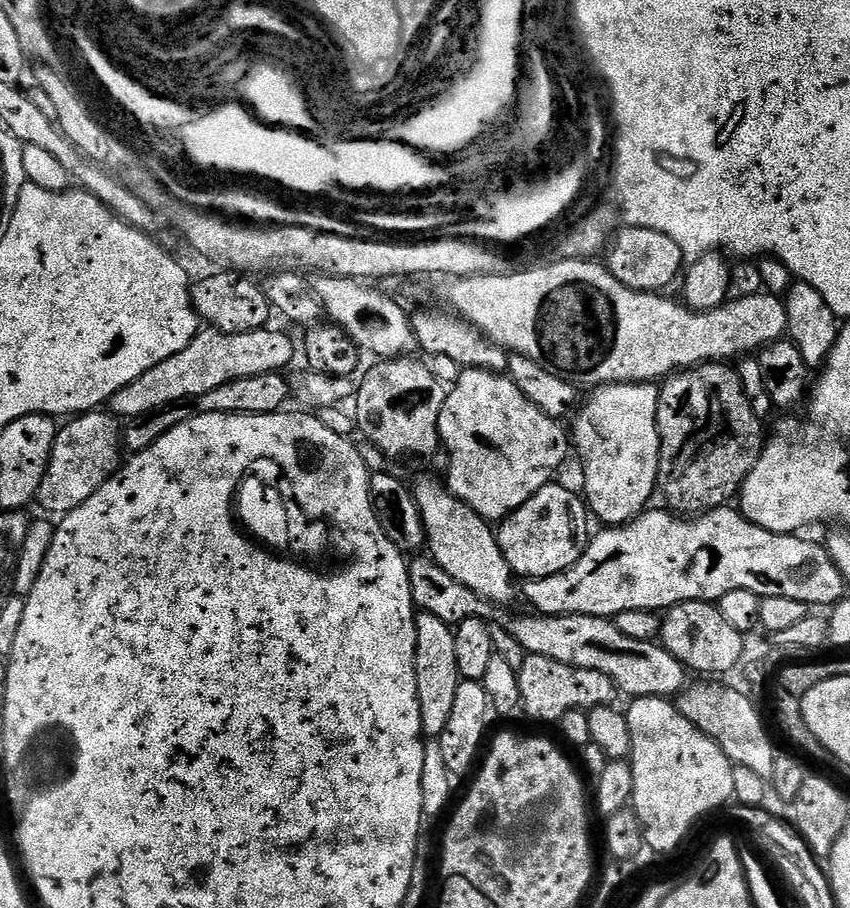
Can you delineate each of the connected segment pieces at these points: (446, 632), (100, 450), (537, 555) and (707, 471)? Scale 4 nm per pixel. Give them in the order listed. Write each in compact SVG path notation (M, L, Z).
M416 613L416 681L418 682L418 706L420 707L420 731L425 737L438 738L450 722L450 710L454 707L454 694L461 682L458 670L458 654L454 651L456 633L453 625L434 618L434 614Z
M93 410L77 415L65 424L68 425L57 431L35 499L35 503L41 504L46 511L59 514L78 510L78 506L93 496L122 463L122 424L117 417L104 410Z
M559 482L547 484L499 521L496 541L517 577L524 580L546 578L578 562L590 539L590 509L585 497L576 492L563 488Z
M724 362L698 364L695 368L686 368L667 377L659 385L659 390L656 421L663 447L672 451L672 461L669 464L667 461L666 479L662 484L662 496L664 492L668 499L667 507L673 513L691 518L701 512L709 512L712 508L723 508L735 501L750 470L754 470L760 449L766 443L765 433L760 433L762 421L755 416L750 402L742 392L737 369Z

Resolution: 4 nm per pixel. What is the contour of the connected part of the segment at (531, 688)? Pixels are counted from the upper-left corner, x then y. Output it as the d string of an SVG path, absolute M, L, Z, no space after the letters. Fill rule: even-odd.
M525 655L518 671L522 712L532 720L559 722L567 711L591 710L617 703L615 682L598 670L582 670L582 666L566 666L566 662L554 662L554 658Z

